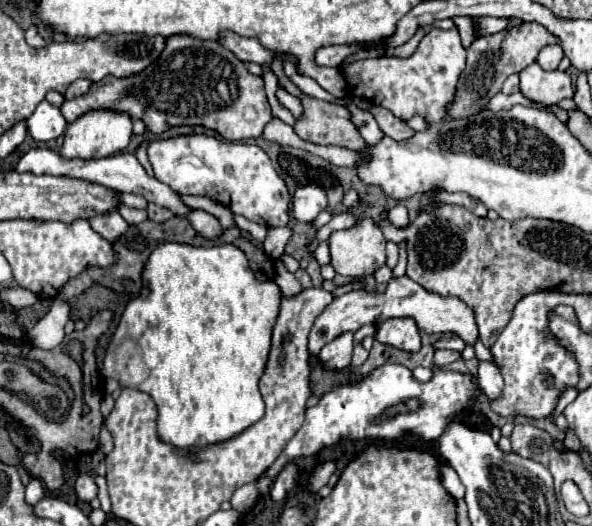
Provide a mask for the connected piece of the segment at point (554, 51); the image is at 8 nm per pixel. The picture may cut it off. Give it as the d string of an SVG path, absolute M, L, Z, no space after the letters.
M547 45L539 51L537 55L537 63L545 69L545 71L555 71L559 61L563 59L563 49L561 45Z

